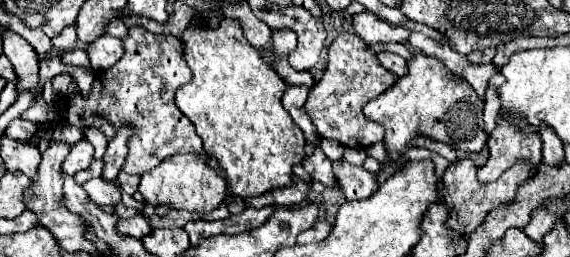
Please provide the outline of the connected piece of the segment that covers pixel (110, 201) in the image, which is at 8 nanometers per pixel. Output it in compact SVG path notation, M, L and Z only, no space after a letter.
M91 178L89 182L83 184L83 188L91 196L91 200L95 200L101 206L113 206L121 202L121 192L119 192L117 182L109 182L103 178Z

